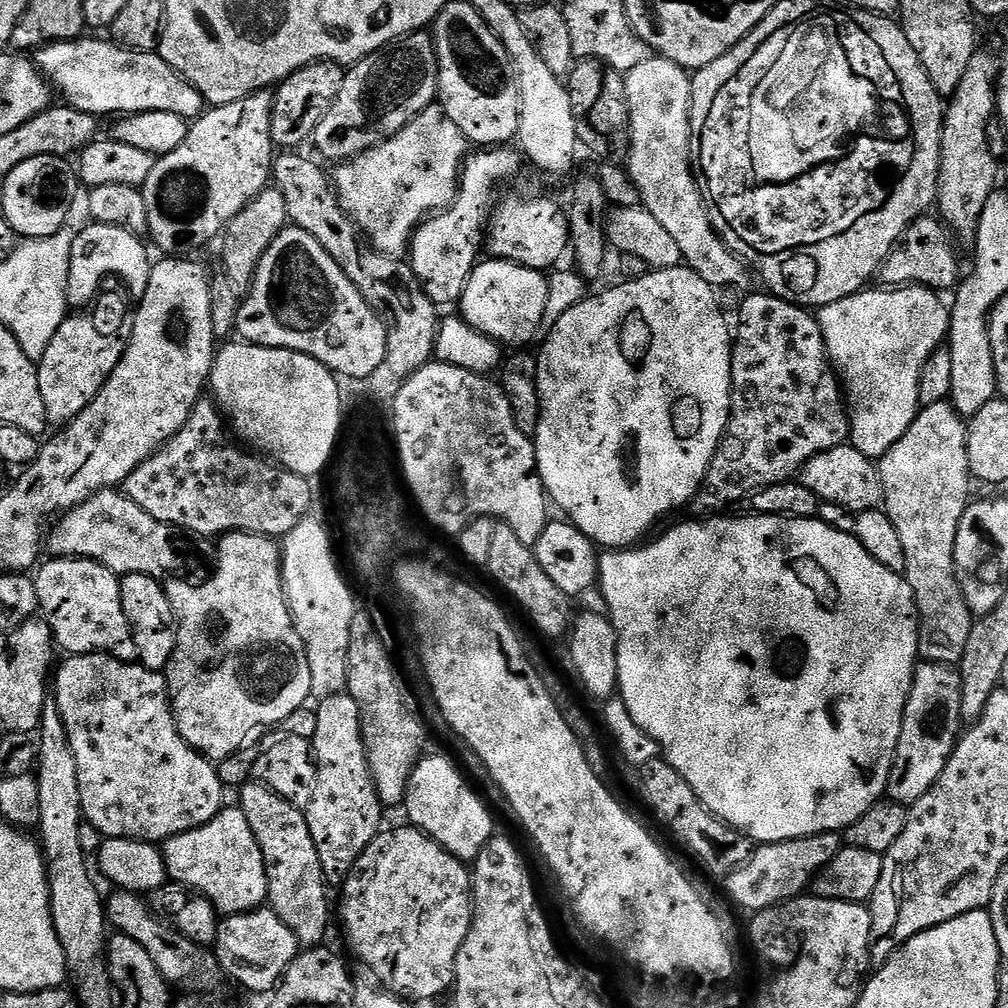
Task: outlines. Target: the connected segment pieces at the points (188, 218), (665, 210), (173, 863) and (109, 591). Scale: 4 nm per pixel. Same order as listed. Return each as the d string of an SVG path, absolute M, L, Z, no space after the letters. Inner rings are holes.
M271 91L251 92L246 98L238 98L229 104L218 104L209 107L201 112L200 117L191 121L188 126L188 133L182 142L182 146L177 146L174 150L170 150L170 154L156 157L156 165L154 170L150 170L150 178L146 178L146 182L142 185L144 201L146 202L146 212L148 218L147 233L152 236L152 240L161 248L164 254L196 254L199 248L204 248L212 239L219 237L227 228L228 223L237 216L241 210L248 205L262 189L269 187L272 180L272 166L274 163L274 145L272 142L272 131L270 130L270 122L272 121L272 107L276 101L275 95Z
M656 54L636 66L625 77L629 100L628 177L638 186L643 207L678 242L683 263L708 285L744 288L752 279L744 261L724 245L708 217L708 208L692 170L692 76L689 69Z
M225 806L210 822L194 830L186 830L182 834L171 836L169 840L163 841L162 851L169 881L193 892L201 892L212 902L221 917L253 912L268 899L266 866L262 862L262 850L258 846L258 838L254 838L254 830L250 830L250 822L246 822L246 814L242 814L238 806Z
M81 556L46 560L35 569L34 579L39 611L50 626L55 647L68 656L101 655L125 662L135 661L138 646L134 646L126 610L122 610L121 577L106 566Z

